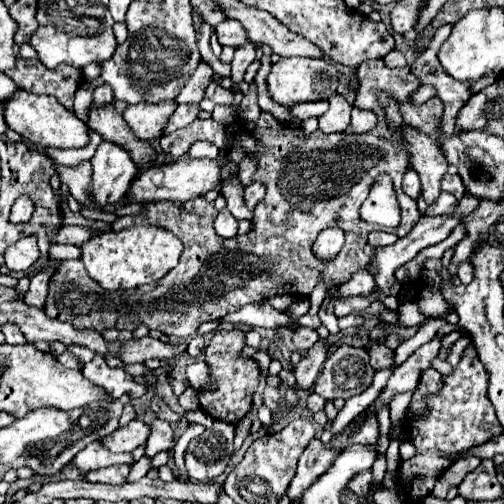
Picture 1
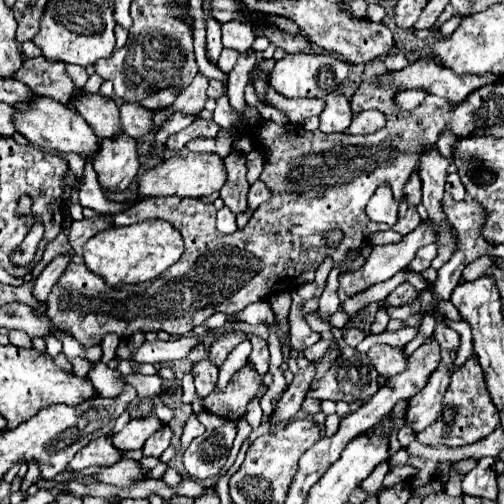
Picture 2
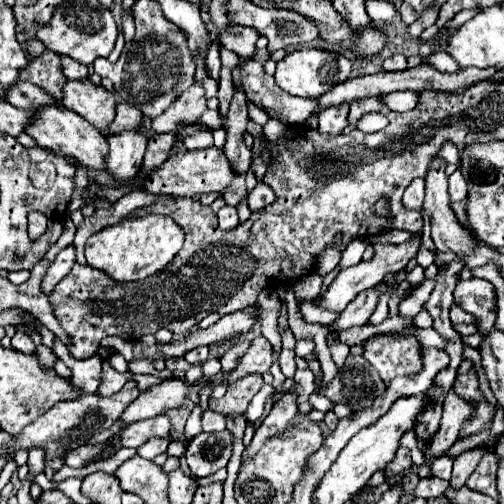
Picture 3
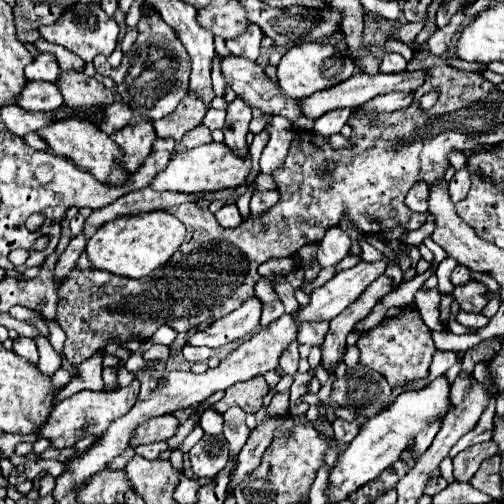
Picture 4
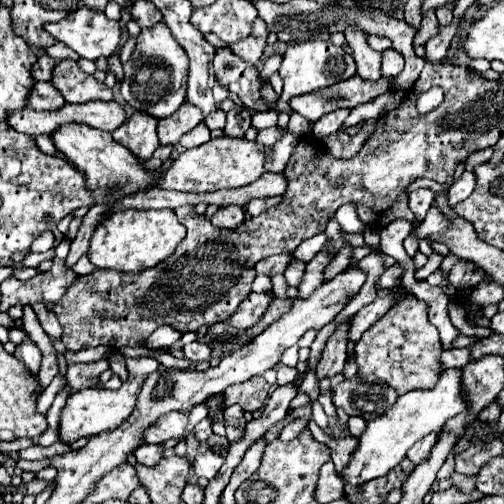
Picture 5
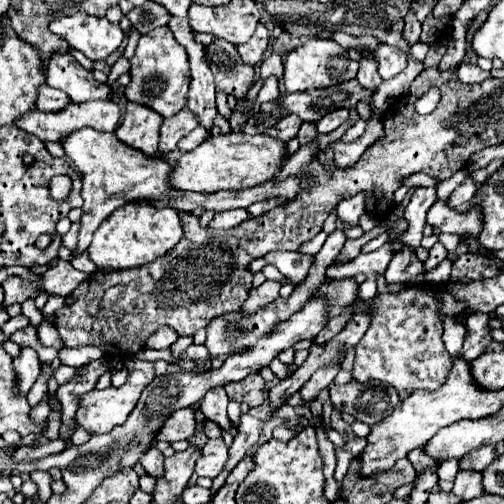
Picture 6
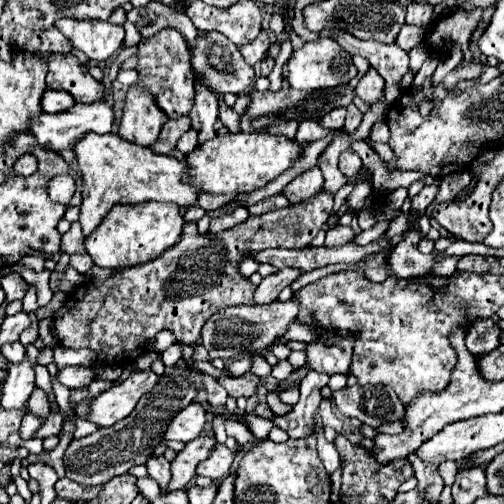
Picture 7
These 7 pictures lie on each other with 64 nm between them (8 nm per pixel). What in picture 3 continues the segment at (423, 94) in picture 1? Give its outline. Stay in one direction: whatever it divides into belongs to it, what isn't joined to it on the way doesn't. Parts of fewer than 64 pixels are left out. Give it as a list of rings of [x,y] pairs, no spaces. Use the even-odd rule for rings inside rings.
[[[390,92],[384,98],[384,104],[394,110],[394,112],[406,112],[406,110],[412,110],[416,104],[418,104],[418,92]]]

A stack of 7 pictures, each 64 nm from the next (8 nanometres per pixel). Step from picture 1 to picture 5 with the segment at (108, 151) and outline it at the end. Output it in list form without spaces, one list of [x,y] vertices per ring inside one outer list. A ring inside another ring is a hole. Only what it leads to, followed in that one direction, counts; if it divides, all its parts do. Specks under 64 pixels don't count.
[[[134,114],[116,132],[112,132],[112,138],[128,148],[134,156],[140,156],[140,160],[148,160],[152,152],[160,146],[156,124],[158,120],[148,114]]]

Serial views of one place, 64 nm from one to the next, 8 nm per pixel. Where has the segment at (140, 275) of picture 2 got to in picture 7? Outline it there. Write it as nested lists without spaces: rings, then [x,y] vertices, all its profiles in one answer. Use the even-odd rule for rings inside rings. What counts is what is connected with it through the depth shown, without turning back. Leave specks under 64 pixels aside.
[[[144,202],[144,204],[118,204],[100,226],[86,238],[86,252],[92,256],[94,264],[108,270],[120,270],[128,266],[138,266],[158,258],[164,250],[174,246],[182,234],[182,216],[176,204],[164,202]]]

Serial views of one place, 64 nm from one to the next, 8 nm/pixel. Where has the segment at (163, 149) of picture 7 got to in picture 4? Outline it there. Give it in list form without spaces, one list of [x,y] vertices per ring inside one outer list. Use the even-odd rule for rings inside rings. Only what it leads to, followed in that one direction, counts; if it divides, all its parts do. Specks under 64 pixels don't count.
[[[184,96],[184,100],[178,104],[178,108],[176,108],[176,112],[172,112],[172,116],[152,122],[154,132],[158,134],[158,138],[180,140],[188,130],[202,124],[206,110],[208,108],[204,108],[204,102],[196,100],[196,96]]]

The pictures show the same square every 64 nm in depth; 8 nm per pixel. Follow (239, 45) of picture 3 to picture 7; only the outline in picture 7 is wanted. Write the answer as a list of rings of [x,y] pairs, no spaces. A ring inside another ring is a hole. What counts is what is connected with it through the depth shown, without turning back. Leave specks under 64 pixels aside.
[[[262,30],[260,36],[256,36],[256,40],[240,46],[240,52],[242,52],[244,60],[246,60],[250,66],[254,66],[254,64],[258,64],[260,60],[264,60],[268,48],[270,48],[270,36],[266,34],[266,30]]]

